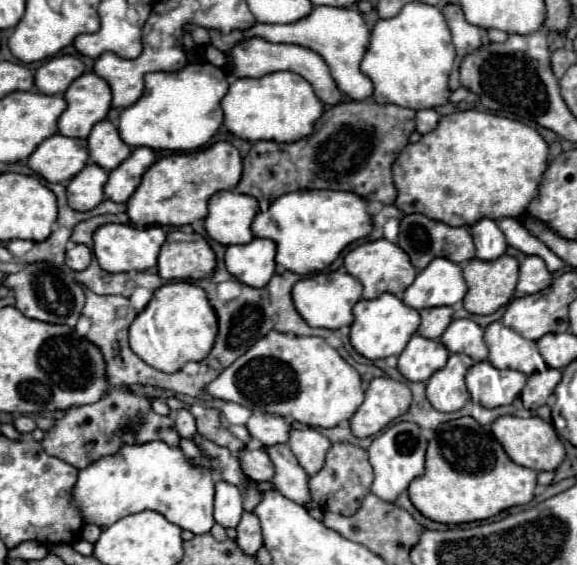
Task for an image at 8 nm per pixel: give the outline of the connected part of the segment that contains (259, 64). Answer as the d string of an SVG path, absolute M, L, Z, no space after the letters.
M260 37L248 39L248 41L240 41L228 55L228 65L232 69L232 73L236 77L264 77L268 73L276 73L276 71L292 71L302 75L316 91L318 99L326 105L336 105L340 101L340 89L336 85L336 81L330 75L330 69L326 65L326 61L312 49L308 47L300 47L300 45L274 45L270 41L264 41Z

